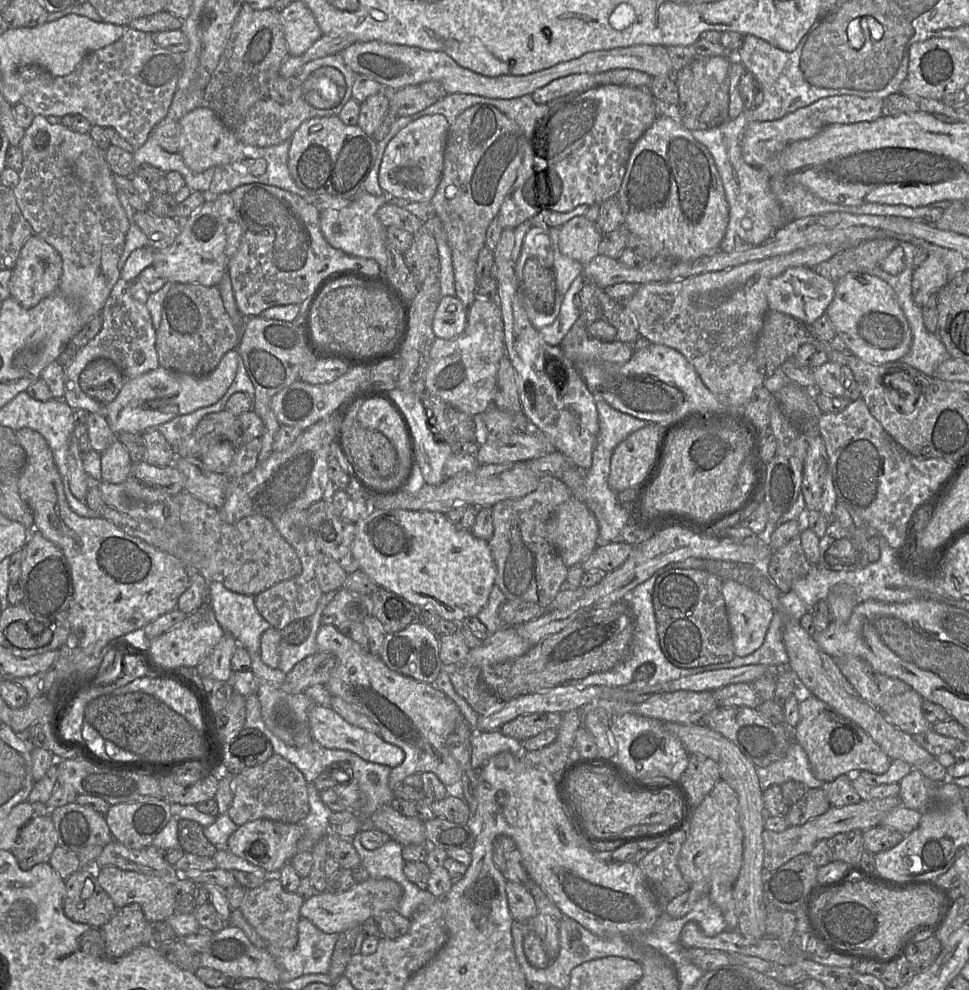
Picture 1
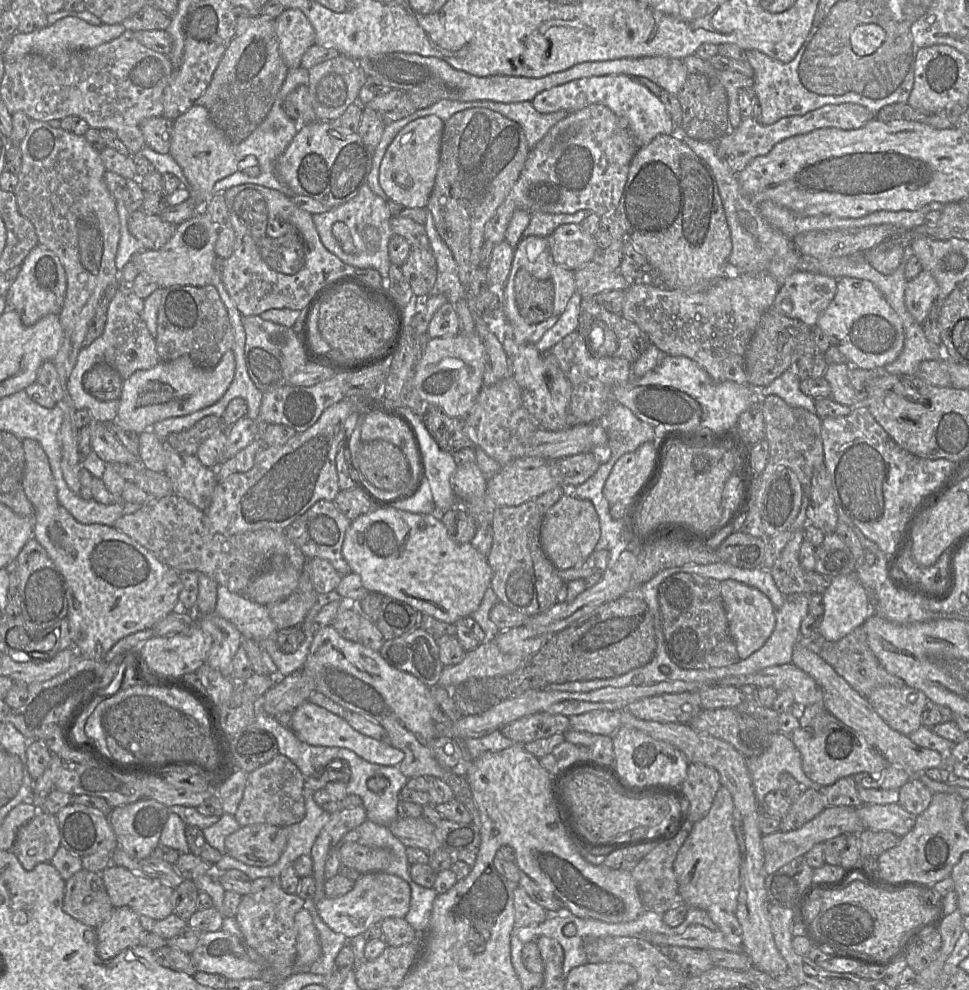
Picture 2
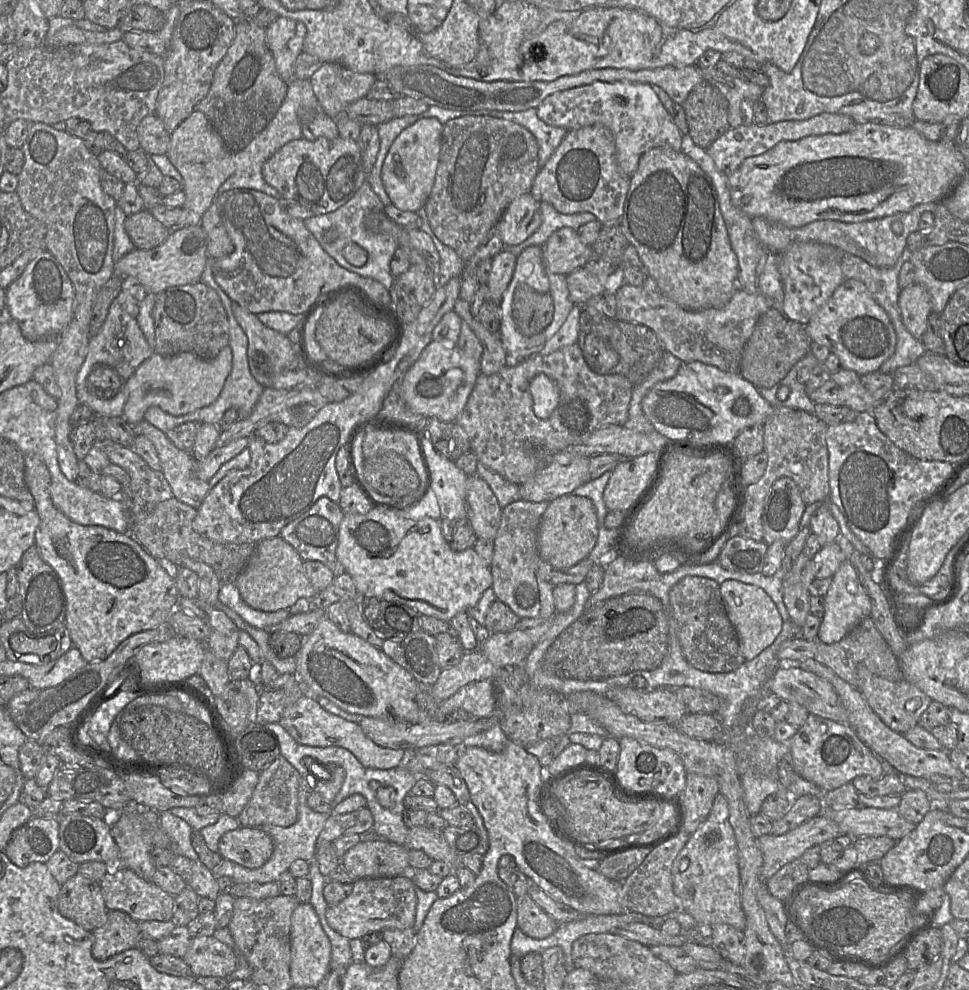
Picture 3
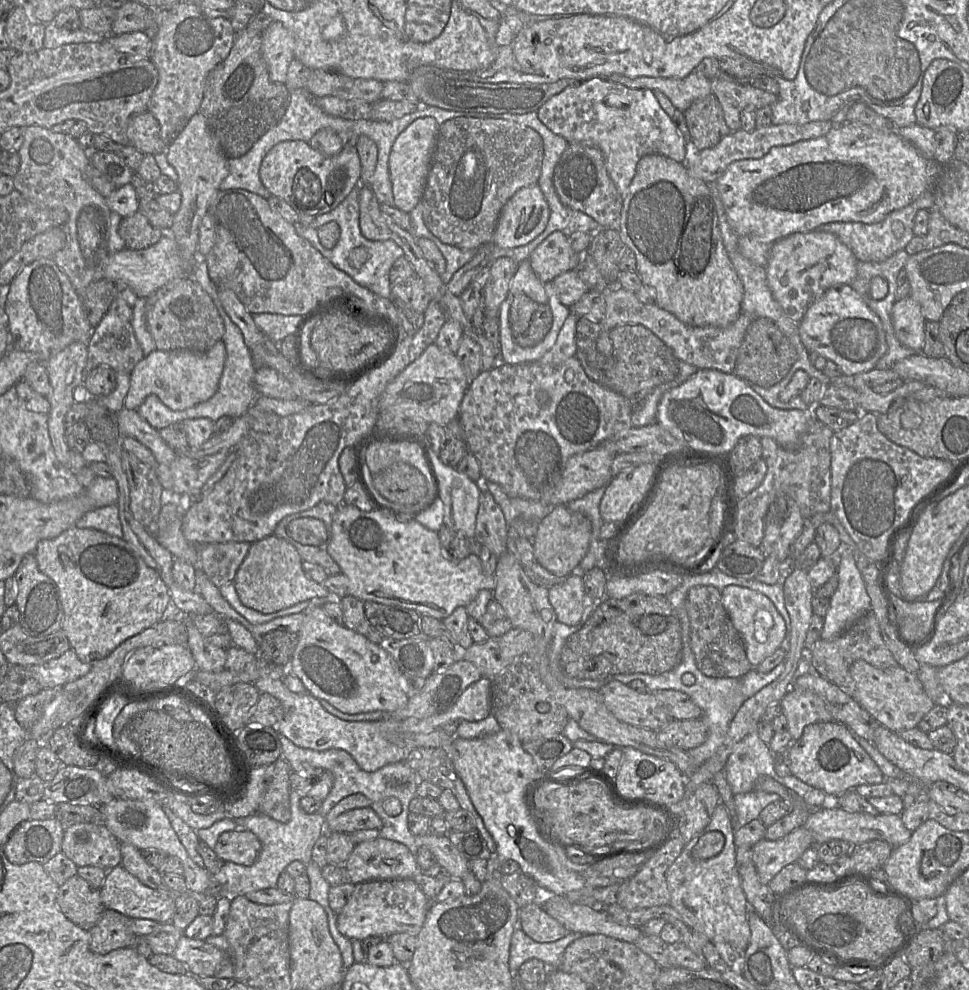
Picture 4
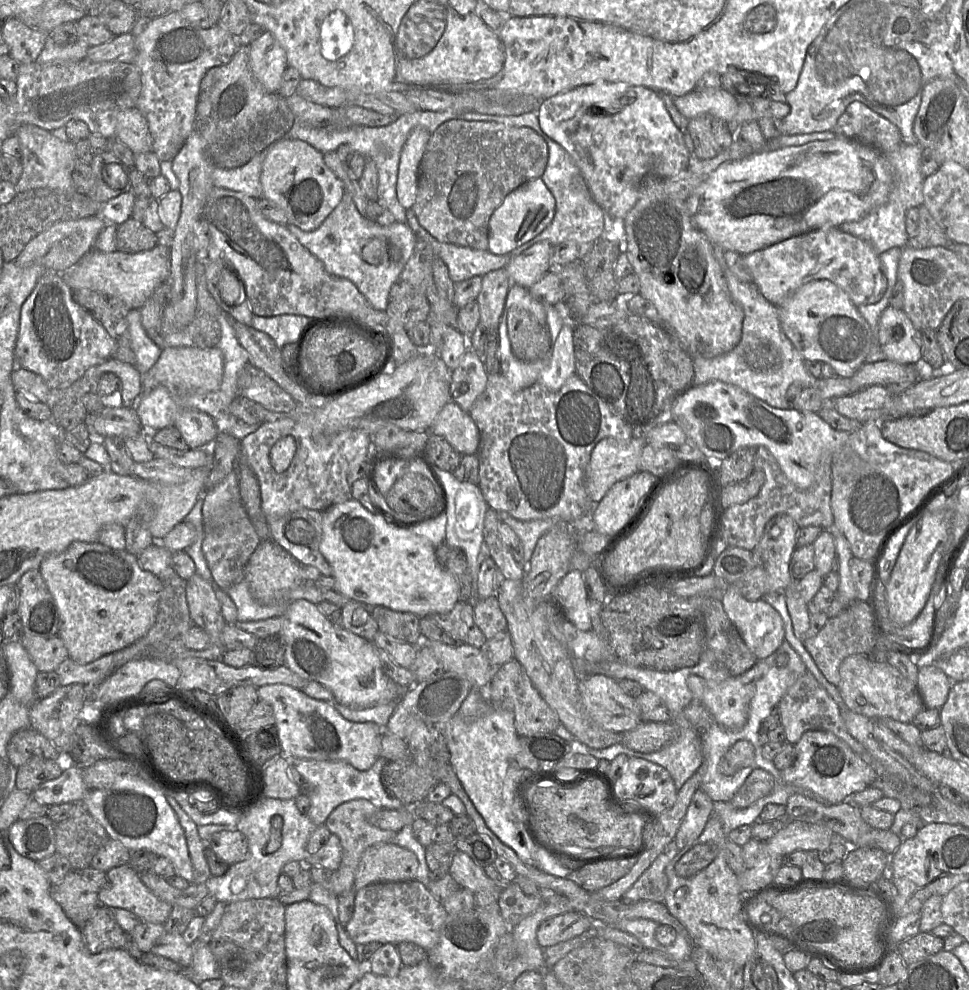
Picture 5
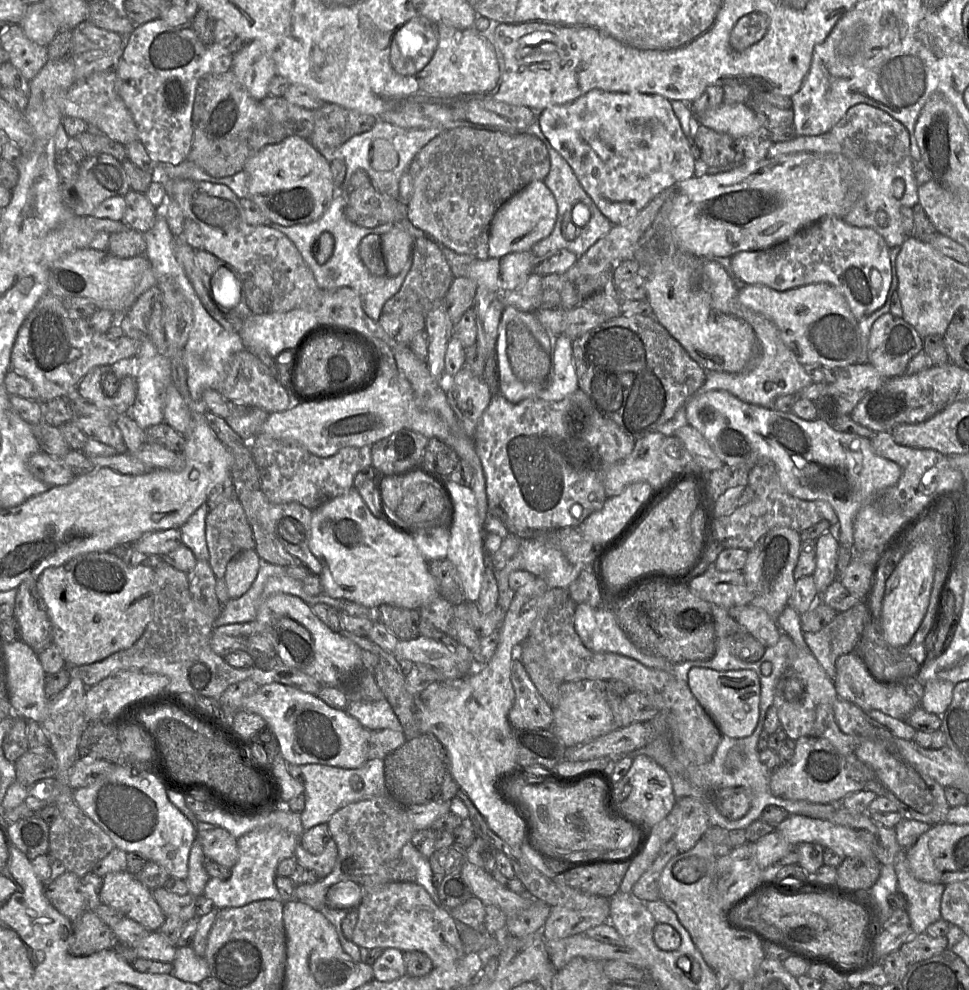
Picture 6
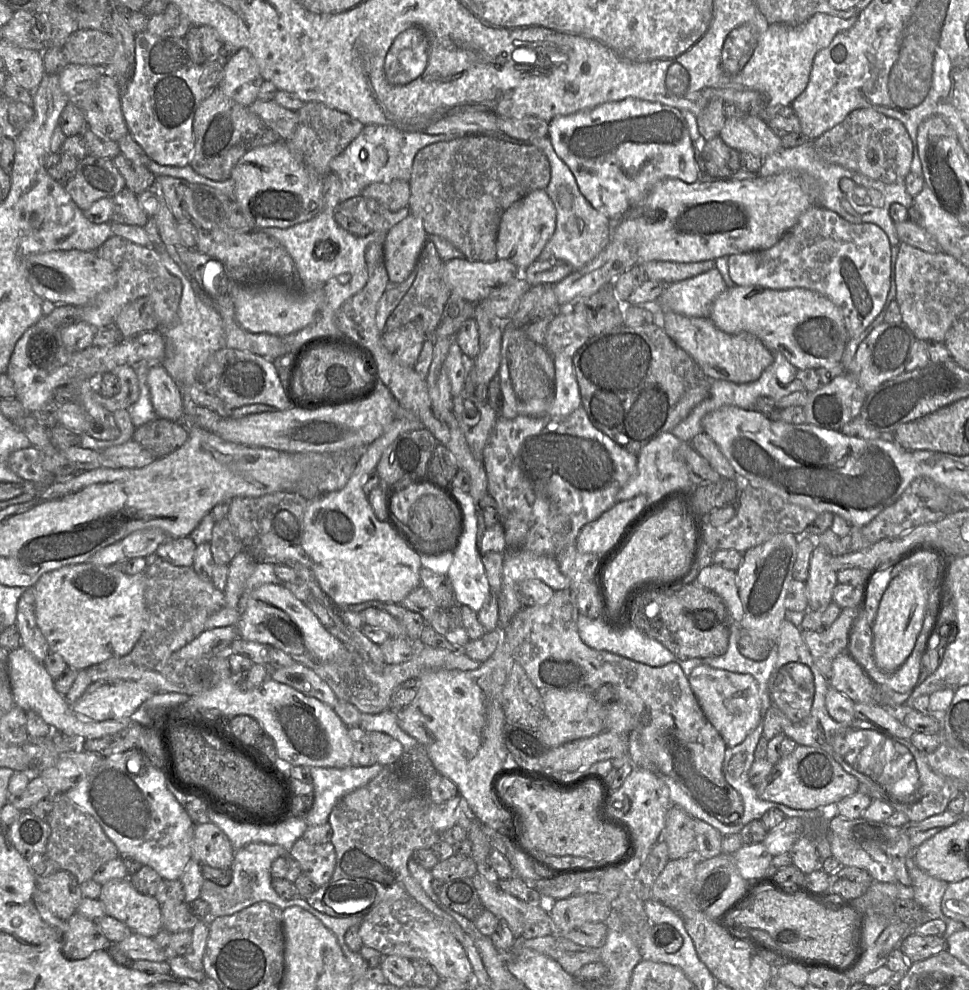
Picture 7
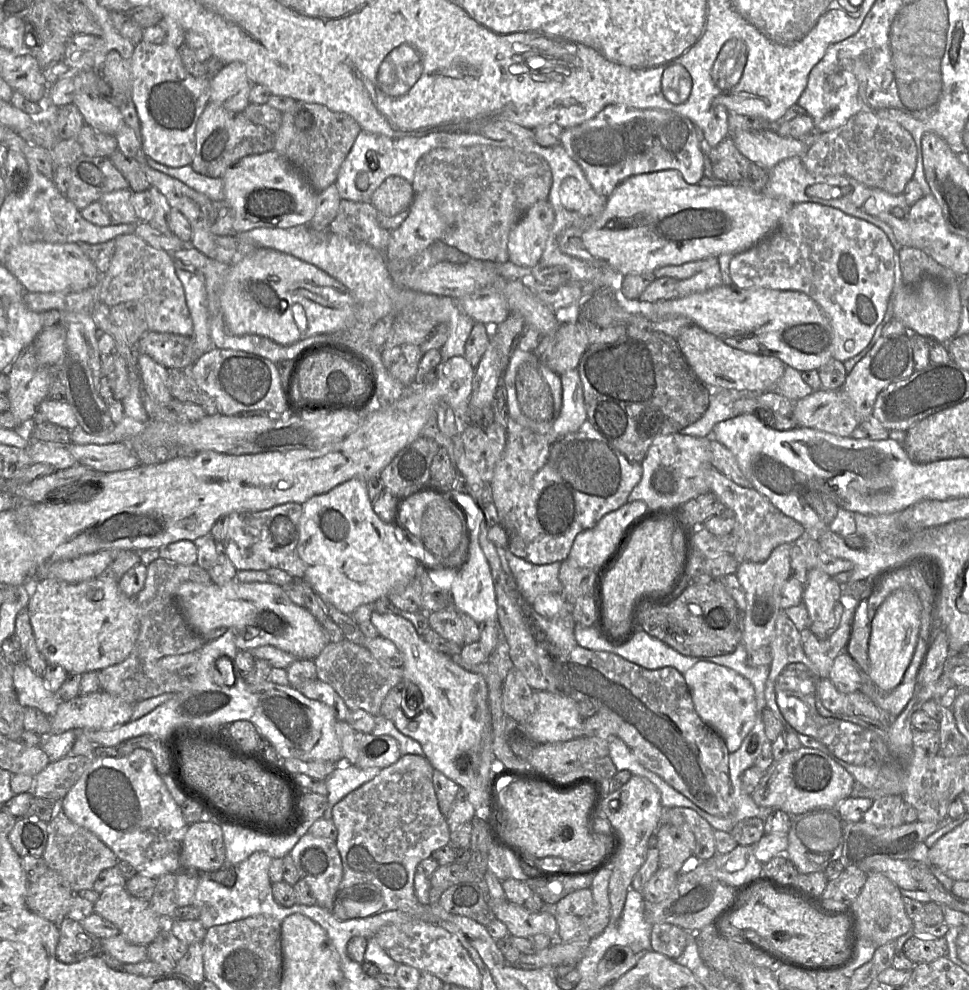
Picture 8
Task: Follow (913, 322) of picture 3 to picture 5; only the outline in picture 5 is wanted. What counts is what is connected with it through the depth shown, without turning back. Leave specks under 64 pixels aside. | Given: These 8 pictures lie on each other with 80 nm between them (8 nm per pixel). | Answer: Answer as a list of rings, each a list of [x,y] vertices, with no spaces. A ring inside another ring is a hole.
[[[889,306],[882,312],[877,338],[885,360],[915,364],[922,358],[920,331],[901,308]]]

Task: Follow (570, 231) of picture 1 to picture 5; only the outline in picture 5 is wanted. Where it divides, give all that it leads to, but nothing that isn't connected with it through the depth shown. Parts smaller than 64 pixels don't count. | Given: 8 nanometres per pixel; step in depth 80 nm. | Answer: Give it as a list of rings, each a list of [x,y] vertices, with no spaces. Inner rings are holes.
[[[541,241],[522,253],[513,256],[505,266],[511,284],[531,287],[552,269],[550,252],[553,248],[547,241]]]

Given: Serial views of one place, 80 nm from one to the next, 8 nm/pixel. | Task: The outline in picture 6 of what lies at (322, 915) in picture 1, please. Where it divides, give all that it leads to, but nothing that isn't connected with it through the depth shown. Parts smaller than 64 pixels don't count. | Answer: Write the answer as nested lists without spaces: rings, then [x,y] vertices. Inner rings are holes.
[[[387,882],[373,887],[357,907],[352,942],[368,949],[421,951],[429,956],[434,967],[451,969],[464,956],[465,948],[455,919],[445,908],[436,905],[428,892],[416,882]]]

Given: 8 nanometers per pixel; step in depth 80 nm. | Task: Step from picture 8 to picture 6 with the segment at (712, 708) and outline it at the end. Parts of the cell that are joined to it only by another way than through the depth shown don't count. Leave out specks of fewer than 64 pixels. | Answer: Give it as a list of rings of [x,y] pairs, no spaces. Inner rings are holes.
[[[695,667],[688,673],[687,684],[722,736],[745,738],[753,733],[759,719],[760,702],[760,682],[754,671],[715,671]]]

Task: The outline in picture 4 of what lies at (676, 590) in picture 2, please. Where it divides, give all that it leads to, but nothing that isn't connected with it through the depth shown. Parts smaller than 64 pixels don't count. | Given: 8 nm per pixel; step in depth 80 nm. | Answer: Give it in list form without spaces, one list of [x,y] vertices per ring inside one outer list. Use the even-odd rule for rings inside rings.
[[[694,586],[687,593],[685,609],[690,623],[690,646],[698,669],[710,677],[741,678],[753,666],[747,659],[743,640],[722,603],[721,591],[713,586]]]

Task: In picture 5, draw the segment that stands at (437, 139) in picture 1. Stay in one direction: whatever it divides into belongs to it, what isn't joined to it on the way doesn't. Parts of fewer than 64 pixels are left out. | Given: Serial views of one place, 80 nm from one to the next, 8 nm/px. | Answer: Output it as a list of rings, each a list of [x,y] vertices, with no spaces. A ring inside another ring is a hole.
[[[424,128],[413,129],[400,154],[396,195],[406,210],[411,209],[416,201],[419,165],[431,135]]]

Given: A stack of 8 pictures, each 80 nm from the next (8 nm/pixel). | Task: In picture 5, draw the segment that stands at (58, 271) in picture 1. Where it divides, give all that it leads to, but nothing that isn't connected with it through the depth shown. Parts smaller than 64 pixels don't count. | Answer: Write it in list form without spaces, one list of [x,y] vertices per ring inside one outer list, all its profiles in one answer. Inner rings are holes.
[[[48,270],[21,307],[15,345],[16,366],[40,375],[50,389],[66,389],[81,379],[89,368],[113,358],[116,339],[74,300],[63,275]]]

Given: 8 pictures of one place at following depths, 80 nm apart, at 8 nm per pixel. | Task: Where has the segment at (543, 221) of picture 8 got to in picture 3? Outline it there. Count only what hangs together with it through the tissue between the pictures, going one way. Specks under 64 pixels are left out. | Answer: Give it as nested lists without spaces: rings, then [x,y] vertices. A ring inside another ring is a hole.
[[[527,192],[506,208],[499,219],[498,229],[504,245],[515,246],[531,236],[540,225],[540,203]]]

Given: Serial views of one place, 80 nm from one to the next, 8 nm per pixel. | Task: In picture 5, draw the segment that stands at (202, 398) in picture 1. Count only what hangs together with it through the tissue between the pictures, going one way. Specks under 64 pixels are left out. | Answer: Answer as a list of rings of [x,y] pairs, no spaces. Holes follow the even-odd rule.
[[[177,347],[161,349],[161,355],[154,366],[141,377],[141,395],[158,386],[165,386],[172,395],[204,395],[216,390],[222,380],[224,358],[221,350],[212,348]]]

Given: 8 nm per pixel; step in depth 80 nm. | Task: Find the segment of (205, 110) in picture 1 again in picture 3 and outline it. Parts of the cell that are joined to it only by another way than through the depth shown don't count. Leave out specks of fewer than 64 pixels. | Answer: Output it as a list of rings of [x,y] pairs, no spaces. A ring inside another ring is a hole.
[[[194,110],[171,134],[166,154],[182,177],[181,189],[186,196],[175,228],[199,225],[203,214],[215,201],[219,187],[236,170],[233,153],[226,148],[205,115]]]

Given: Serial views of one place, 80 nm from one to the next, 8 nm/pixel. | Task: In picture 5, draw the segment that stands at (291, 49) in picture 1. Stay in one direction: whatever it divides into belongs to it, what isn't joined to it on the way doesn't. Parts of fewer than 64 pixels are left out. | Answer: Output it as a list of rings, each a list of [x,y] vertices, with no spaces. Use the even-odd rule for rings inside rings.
[[[264,33],[248,47],[249,66],[255,78],[270,93],[278,93],[283,73],[288,68],[283,47],[272,33]]]

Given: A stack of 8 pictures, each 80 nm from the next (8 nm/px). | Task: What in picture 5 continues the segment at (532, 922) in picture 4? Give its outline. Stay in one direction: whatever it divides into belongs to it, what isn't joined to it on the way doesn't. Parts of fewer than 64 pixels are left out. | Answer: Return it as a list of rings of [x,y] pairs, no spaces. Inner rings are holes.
[[[566,912],[545,920],[538,928],[537,940],[542,948],[590,933],[594,921],[580,912]]]

